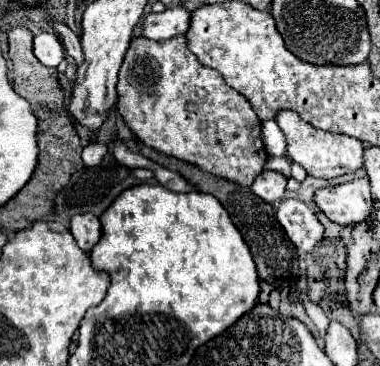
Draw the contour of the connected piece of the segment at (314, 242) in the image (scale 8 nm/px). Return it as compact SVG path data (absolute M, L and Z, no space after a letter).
M283 199L277 209L277 219L297 249L311 251L321 245L325 227L303 201Z

